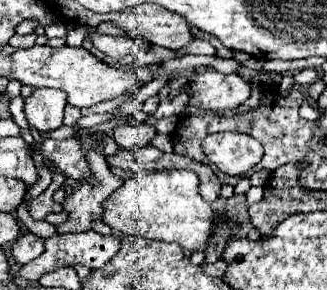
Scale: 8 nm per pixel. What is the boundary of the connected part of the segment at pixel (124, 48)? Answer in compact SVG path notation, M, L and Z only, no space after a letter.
M95 27L91 29L89 39L91 39L91 43L93 43L99 51L107 53L107 55L109 55L109 57L113 57L113 59L123 59L123 57L131 51L131 47L135 45L135 39L103 35L103 33L99 33Z

